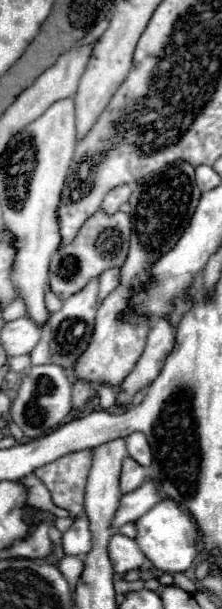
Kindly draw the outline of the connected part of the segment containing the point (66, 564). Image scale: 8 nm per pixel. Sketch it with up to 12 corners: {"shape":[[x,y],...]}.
{"shape":[[64,556],[58,570],[74,592],[82,576],[82,558]]}

